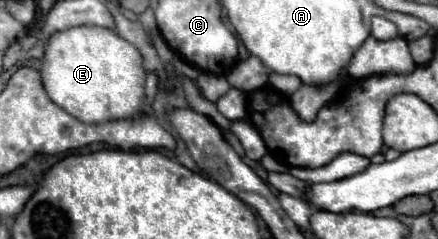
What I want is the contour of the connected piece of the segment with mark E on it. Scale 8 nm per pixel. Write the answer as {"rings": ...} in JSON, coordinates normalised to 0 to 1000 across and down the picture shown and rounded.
{"rings":[[[185,105],[116,138],[89,305],[112,414],[189,515],[304,498],[326,473],[326,356],[336,322],[326,238],[253,121]]]}

